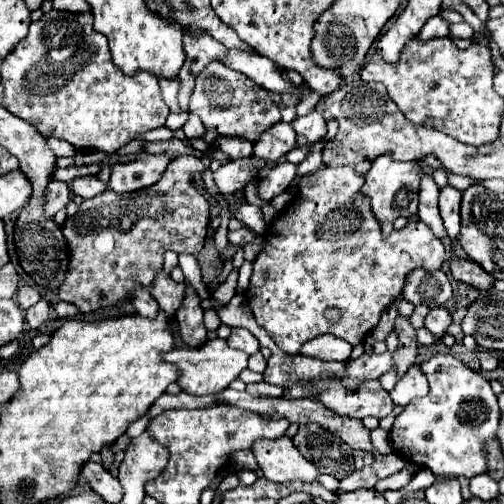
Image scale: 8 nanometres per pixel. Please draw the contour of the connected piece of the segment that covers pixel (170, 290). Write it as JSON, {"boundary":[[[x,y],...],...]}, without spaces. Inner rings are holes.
{"boundary":[[[164,271],[156,273],[152,295],[154,295],[154,299],[158,301],[160,309],[164,311],[164,315],[168,319],[172,319],[174,311],[178,311],[178,307],[182,305],[182,295],[184,293],[186,293],[184,283],[174,283]]]}

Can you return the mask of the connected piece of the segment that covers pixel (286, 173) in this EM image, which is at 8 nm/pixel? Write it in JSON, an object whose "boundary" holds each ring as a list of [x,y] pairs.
{"boundary":[[[280,161],[256,183],[256,195],[262,201],[272,201],[276,195],[284,193],[292,185],[294,177],[296,177],[296,165],[288,161]]]}

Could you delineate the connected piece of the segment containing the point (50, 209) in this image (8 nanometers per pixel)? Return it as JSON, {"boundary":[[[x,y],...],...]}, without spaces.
{"boundary":[[[52,181],[46,191],[46,215],[54,215],[56,211],[64,209],[70,201],[70,187],[64,181]]]}

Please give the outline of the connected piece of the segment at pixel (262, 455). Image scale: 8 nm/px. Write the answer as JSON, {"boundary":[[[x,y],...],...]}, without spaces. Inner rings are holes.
{"boundary":[[[286,435],[278,439],[260,439],[254,443],[252,453],[264,477],[274,483],[286,483],[294,479],[314,481],[318,477],[318,469],[300,455],[292,439]]]}

